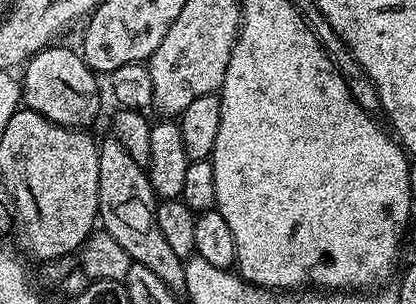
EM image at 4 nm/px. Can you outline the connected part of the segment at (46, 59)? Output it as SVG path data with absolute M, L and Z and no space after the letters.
M50 44L24 63L25 78L20 79L21 97L28 109L39 112L44 118L55 124L74 128L89 128L101 110L101 90L97 87L98 75L94 74L92 68L81 59L80 53L76 49L68 50L67 47L61 45Z

